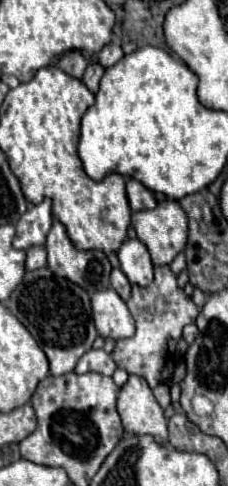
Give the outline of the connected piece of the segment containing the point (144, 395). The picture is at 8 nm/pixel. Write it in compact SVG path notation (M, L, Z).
M129 376L117 398L117 410L127 434L149 434L159 444L167 444L167 420L151 388L141 376Z

